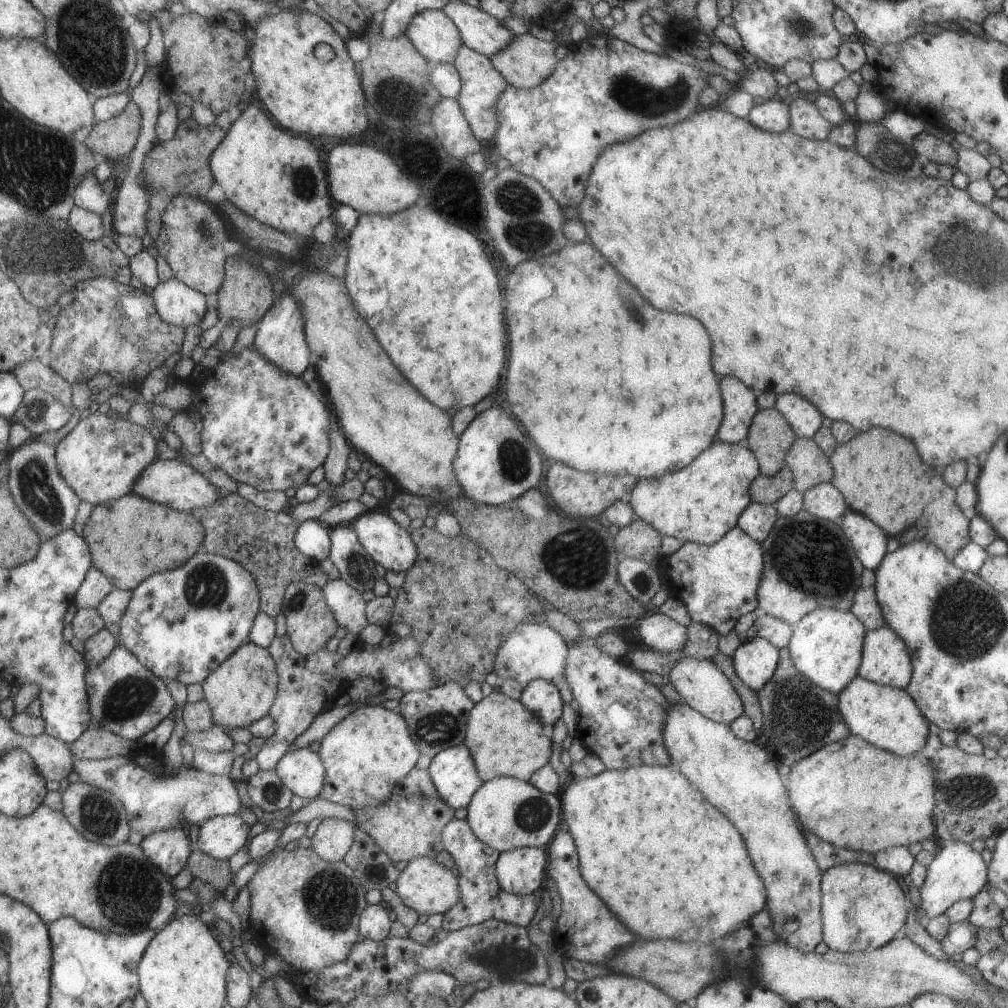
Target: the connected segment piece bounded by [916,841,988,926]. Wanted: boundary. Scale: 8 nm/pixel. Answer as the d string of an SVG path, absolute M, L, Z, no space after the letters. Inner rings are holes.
M952 842L945 846L927 866L927 877L919 888L920 906L917 908L917 921L925 926L931 918L944 915L955 902L962 899L973 899L980 890L986 888L988 867L981 854L963 842Z

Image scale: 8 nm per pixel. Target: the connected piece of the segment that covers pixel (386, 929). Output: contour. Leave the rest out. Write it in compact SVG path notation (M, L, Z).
M369 905L362 912L359 920L359 934L362 939L384 940L390 934L393 922L392 910L387 905Z

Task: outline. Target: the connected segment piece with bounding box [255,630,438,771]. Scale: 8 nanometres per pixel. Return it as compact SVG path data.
M390 630L377 645L359 641L346 657L339 657L336 652L327 652L326 648L304 656L296 652L287 634L283 637L276 636L267 649L276 663L279 681L277 695L268 714L276 723L276 734L268 739L268 743L255 757L262 771L274 771L280 758L288 752L294 740L308 730L312 720L332 707L333 699L336 698L336 690L342 682L372 677L386 688L396 686L405 693L428 690L438 686L432 669L423 660L419 642L416 642L412 636L399 637Z

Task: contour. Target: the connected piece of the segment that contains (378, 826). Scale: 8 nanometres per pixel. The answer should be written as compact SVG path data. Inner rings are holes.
M414 767L394 787L388 802L377 807L356 809L354 814L357 826L369 834L393 862L409 862L416 857L434 859L445 849L442 831L455 818L454 811L440 798L429 771Z

